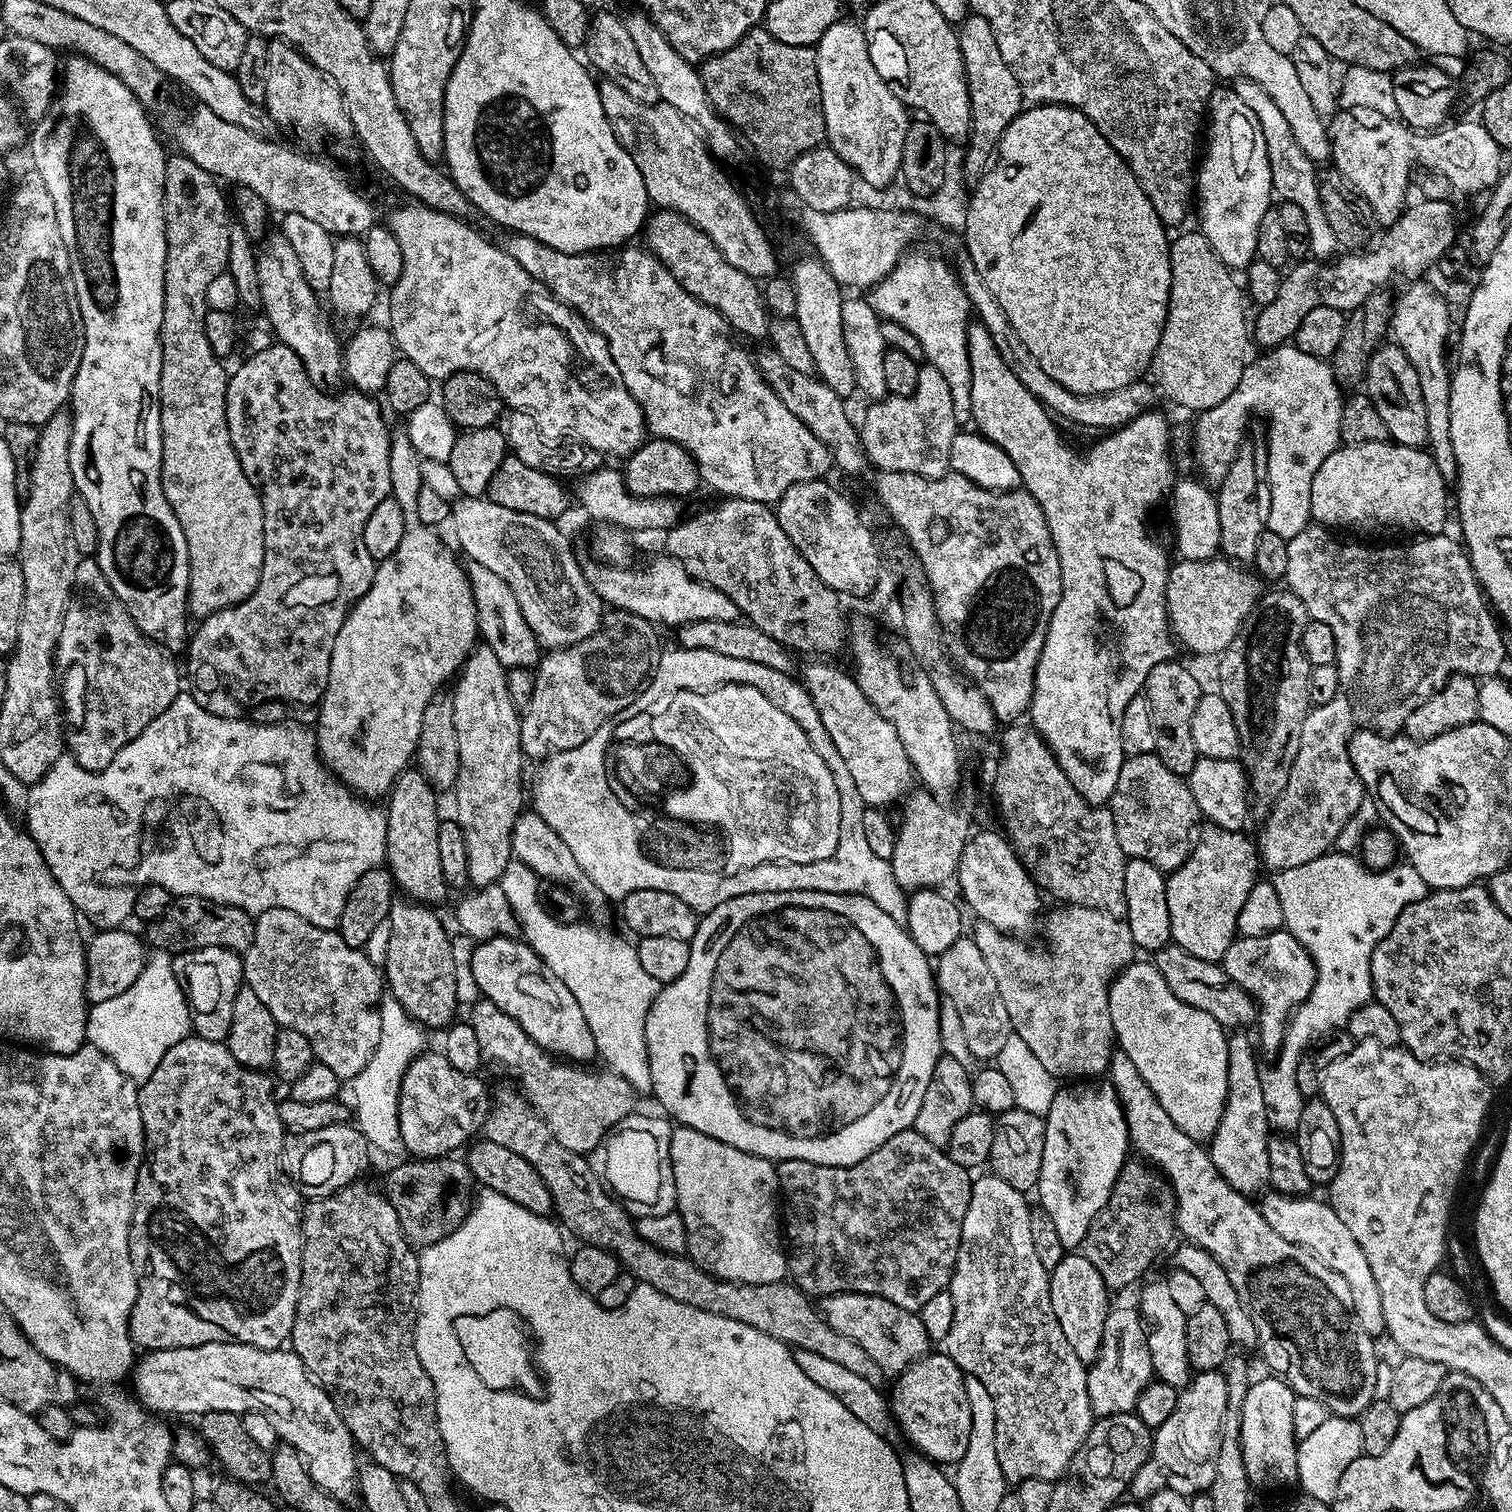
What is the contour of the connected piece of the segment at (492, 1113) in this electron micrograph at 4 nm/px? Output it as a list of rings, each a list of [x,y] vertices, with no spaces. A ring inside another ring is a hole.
[[[515,1087],[512,1088],[500,1088],[497,1092],[495,1089],[482,1129],[483,1139],[498,1142],[498,1146],[506,1146],[506,1150],[514,1150],[514,1154],[526,1158],[526,1162],[538,1170],[542,1182],[546,1182],[546,1190],[550,1190],[555,1215],[560,1215],[559,1223],[565,1229],[568,1227],[580,1244],[612,1252],[623,1271],[630,1273],[639,1283],[654,1286],[654,1290],[666,1294],[666,1298],[674,1298],[674,1302],[686,1302],[686,1306],[694,1306],[722,1318],[734,1318],[734,1322],[746,1322],[746,1326],[754,1326],[754,1330],[770,1334],[770,1338],[782,1341],[791,1349],[822,1354],[828,1361],[846,1366],[851,1373],[868,1379],[874,1385],[881,1383],[880,1367],[866,1354],[866,1350],[862,1350],[858,1342],[850,1342],[850,1338],[838,1334],[834,1326],[824,1321],[819,1311],[808,1305],[809,1297],[795,1284],[784,1280],[765,1284],[720,1280],[699,1268],[687,1255],[663,1252],[642,1238],[636,1229],[634,1216],[627,1212],[629,1209],[609,1191],[597,1173],[597,1177],[592,1173],[589,1157],[566,1150],[566,1146],[554,1138],[550,1126],[546,1126],[530,1101]]]

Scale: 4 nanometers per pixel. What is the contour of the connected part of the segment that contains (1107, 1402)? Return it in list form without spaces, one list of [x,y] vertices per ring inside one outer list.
[[[1113,1307],[1104,1323],[1096,1360],[1088,1368],[1086,1390],[1090,1394],[1093,1417],[1132,1412],[1138,1402],[1138,1394],[1142,1394],[1144,1387],[1153,1379],[1148,1334],[1139,1311],[1135,1307]]]

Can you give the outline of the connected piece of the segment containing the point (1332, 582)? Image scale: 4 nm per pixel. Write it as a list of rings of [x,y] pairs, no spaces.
[[[1309,526],[1302,530],[1302,534],[1294,534],[1294,538],[1287,540],[1286,574],[1284,575],[1287,587],[1295,596],[1302,598],[1311,619],[1326,622],[1326,626],[1330,626],[1330,630],[1334,630],[1334,642],[1338,642],[1338,654],[1335,662],[1338,670],[1338,694],[1334,694],[1334,698],[1330,698],[1330,702],[1315,705],[1309,711],[1306,722],[1302,722],[1298,754],[1294,758],[1294,766],[1290,766],[1290,778],[1286,782],[1286,790],[1282,790],[1280,797],[1273,800],[1267,809],[1269,812],[1268,817],[1264,820],[1264,833],[1258,836],[1258,855],[1261,865],[1265,869],[1268,867],[1269,873],[1280,872],[1283,868],[1302,866],[1314,858],[1325,855],[1331,849],[1328,847],[1339,838],[1340,831],[1347,826],[1348,819],[1359,810],[1360,803],[1363,802],[1364,796],[1366,797],[1366,789],[1348,757],[1348,741],[1351,740],[1353,732],[1375,730],[1381,734],[1399,733],[1404,727],[1406,718],[1410,718],[1410,714],[1414,714],[1414,710],[1418,710],[1418,706],[1422,706],[1422,702],[1426,702],[1438,690],[1442,690],[1442,686],[1446,686],[1446,682],[1451,676],[1492,678],[1499,673],[1496,671],[1506,663],[1505,633],[1500,632],[1501,625],[1476,580],[1476,571],[1472,568],[1472,563],[1468,561],[1468,553],[1459,539],[1451,540],[1448,534],[1441,534],[1416,538],[1408,542],[1412,544],[1388,544],[1385,548],[1367,548],[1364,544],[1347,544],[1346,541],[1335,540],[1332,536],[1335,535],[1323,526]]]

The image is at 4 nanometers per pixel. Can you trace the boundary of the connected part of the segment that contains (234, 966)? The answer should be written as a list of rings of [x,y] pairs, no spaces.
[[[222,946],[194,948],[172,956],[172,969],[184,991],[188,1013],[192,1015],[192,1032],[207,1040],[227,1041],[230,1017],[234,1015],[234,994],[244,984],[244,962],[241,953]]]

